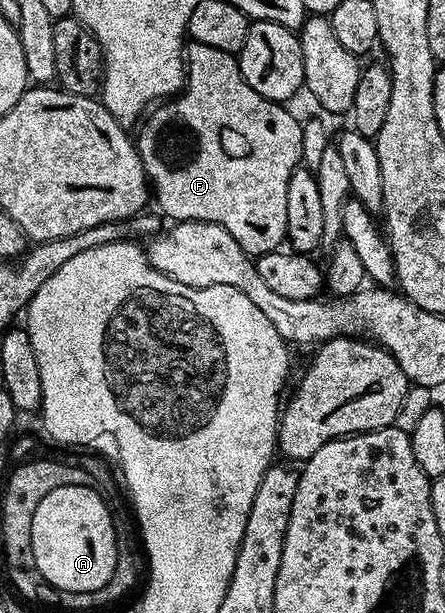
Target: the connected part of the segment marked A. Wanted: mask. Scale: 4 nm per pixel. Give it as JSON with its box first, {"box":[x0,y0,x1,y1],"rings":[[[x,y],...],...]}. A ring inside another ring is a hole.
{"box":[32,486,120,596],"rings":[[[65,486],[64,488],[56,488],[52,492],[48,492],[48,496],[44,496],[44,500],[40,500],[40,504],[36,504],[36,512],[32,516],[32,551],[35,556],[35,564],[33,568],[38,571],[44,580],[55,587],[58,591],[67,594],[79,594],[85,596],[90,592],[94,592],[98,588],[104,587],[108,580],[111,579],[113,569],[116,568],[117,562],[117,540],[120,537],[119,531],[114,531],[114,518],[110,515],[110,510],[106,507],[106,502],[97,494],[94,486]]]}

